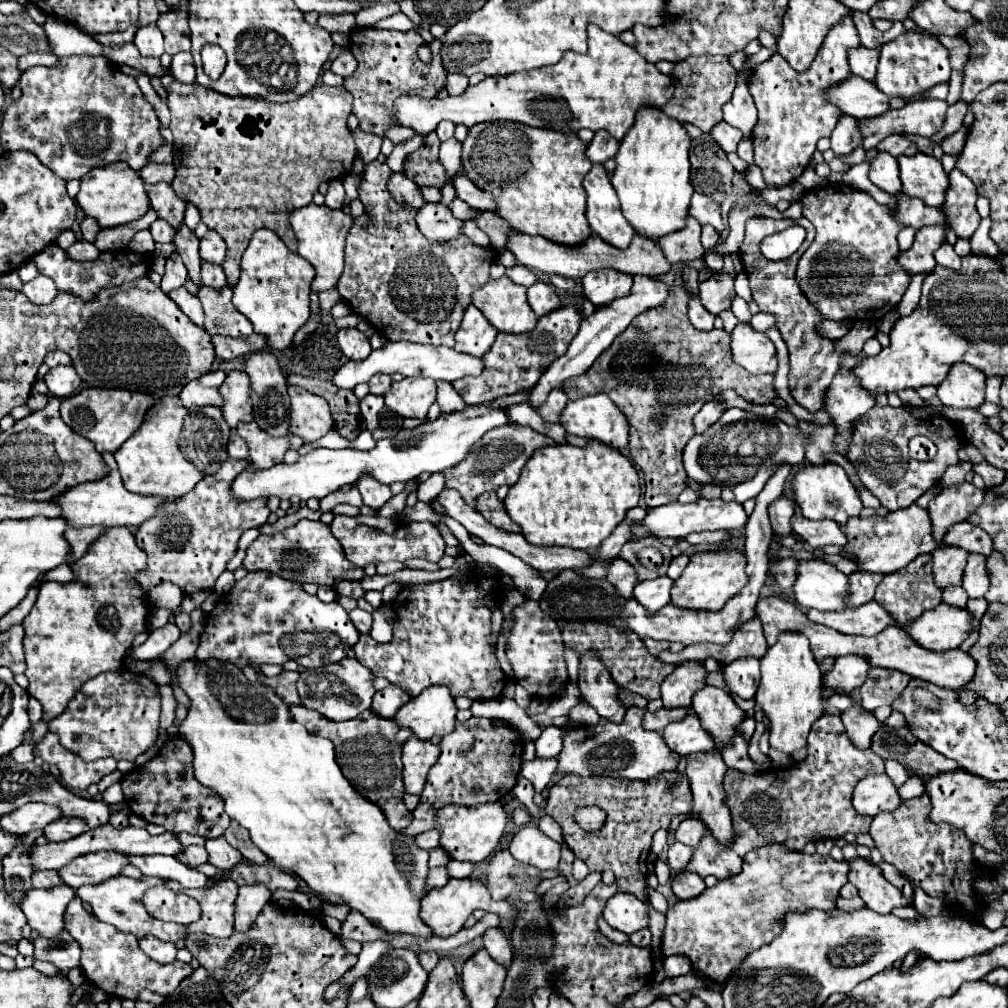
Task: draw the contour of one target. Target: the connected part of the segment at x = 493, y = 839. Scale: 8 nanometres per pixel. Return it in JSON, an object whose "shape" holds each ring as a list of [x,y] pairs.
{"shape":[[[485,803],[479,807],[451,807],[451,805],[447,805],[439,811],[439,815],[435,815],[435,829],[441,833],[439,847],[445,849],[445,853],[451,859],[479,863],[487,855],[491,855],[491,851],[497,847],[507,821],[509,819],[507,819],[507,813],[501,803]]]}

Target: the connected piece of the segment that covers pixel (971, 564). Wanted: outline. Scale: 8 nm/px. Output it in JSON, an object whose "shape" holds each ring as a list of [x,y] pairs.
{"shape":[[[969,553],[963,575],[963,589],[969,593],[971,599],[977,599],[985,595],[987,587],[989,587],[989,579],[985,571],[985,557],[979,553]]]}

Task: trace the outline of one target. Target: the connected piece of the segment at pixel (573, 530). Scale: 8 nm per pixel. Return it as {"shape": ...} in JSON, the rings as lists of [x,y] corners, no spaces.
{"shape":[[[591,439],[585,447],[559,443],[543,447],[525,463],[519,481],[509,489],[505,509],[533,545],[567,545],[597,549],[641,499],[635,465],[617,449]]]}

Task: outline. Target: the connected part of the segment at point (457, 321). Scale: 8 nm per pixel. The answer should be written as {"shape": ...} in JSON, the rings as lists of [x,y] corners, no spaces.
{"shape":[[[377,159],[365,167],[359,187],[365,213],[355,219],[347,235],[345,269],[337,291],[389,341],[453,347],[471,293],[491,279],[489,269],[497,253],[475,245],[467,235],[441,245],[425,239],[415,225],[415,209],[399,207],[387,191],[389,175],[391,169]]]}

